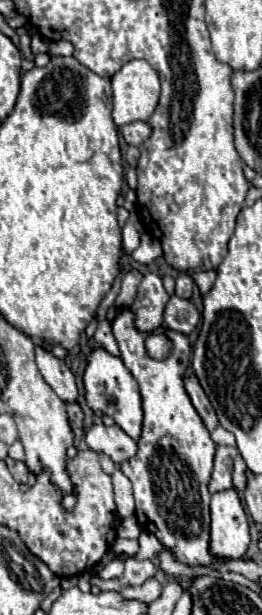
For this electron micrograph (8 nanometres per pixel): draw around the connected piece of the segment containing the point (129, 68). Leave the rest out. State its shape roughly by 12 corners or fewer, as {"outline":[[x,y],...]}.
{"outline":[[130,60],[112,76],[112,120],[146,120],[160,96],[158,72]]}

